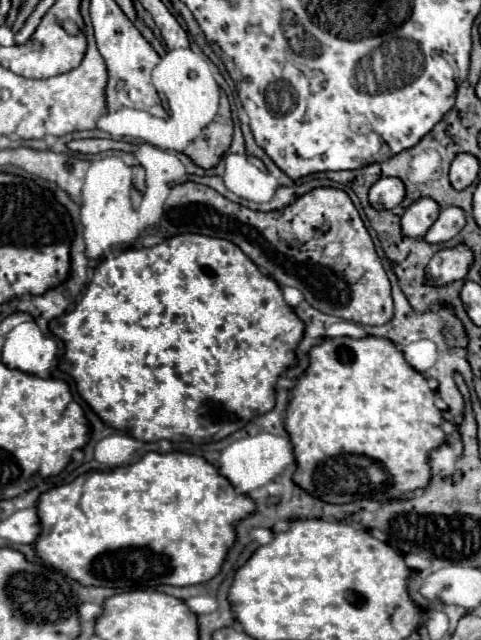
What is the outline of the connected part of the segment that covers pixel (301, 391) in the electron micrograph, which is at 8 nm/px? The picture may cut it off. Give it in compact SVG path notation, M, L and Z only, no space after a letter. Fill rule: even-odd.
M366 336L366 338L324 338L318 346L310 348L308 354L308 368L304 370L304 374L300 378L296 378L294 388L292 388L292 398L290 404L286 408L286 422L284 428L288 432L290 442L294 442L294 456L296 456L296 472L294 472L294 484L302 486L302 490L306 490L308 494L314 494L314 498L328 502L328 504L350 504L354 500L368 500L368 498L376 498L376 500L386 500L386 498L396 498L402 496L406 492L414 492L418 488L424 488L432 476L428 464L426 464L426 456L430 450L438 448L444 444L446 434L442 432L440 424L442 424L442 410L436 406L436 392L430 390L428 380L416 372L414 368L410 368L402 356L402 352L386 338L376 338L376 336Z

